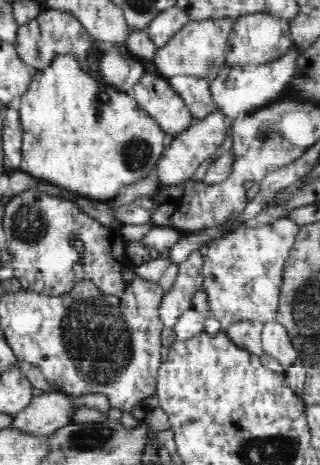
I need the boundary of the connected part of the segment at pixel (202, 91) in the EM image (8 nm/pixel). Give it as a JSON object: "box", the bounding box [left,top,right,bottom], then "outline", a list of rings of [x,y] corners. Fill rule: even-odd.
{"box":[165,75,217,118],"outline":[[[177,75],[165,78],[165,81],[184,100],[194,117],[203,118],[211,110],[217,109],[211,102],[211,95],[207,92],[207,79],[189,75]]]}

